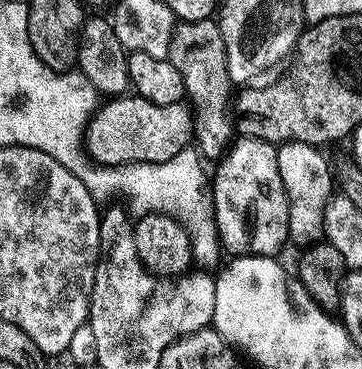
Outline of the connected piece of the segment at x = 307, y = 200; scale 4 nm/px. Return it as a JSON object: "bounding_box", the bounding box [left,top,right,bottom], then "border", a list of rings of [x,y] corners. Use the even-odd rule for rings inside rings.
{"bounding_box":[277,142,335,248],"border":[[[282,142],[277,146],[279,180],[283,180],[283,188],[289,205],[289,242],[292,245],[301,246],[300,248],[312,248],[326,237],[325,209],[335,193],[335,170],[331,162],[328,162],[321,153],[318,147],[309,146],[305,142]]]}

